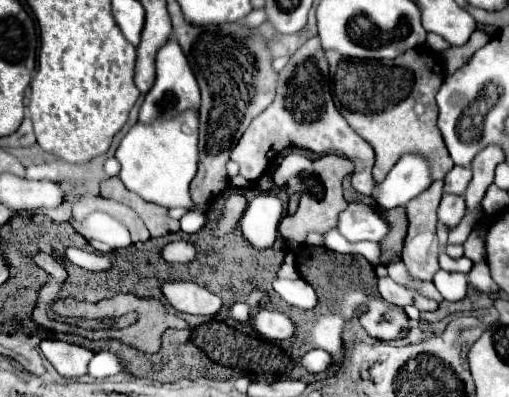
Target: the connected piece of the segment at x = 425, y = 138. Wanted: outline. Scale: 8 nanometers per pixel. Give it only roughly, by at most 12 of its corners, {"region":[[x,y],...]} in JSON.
{"region":[[426,49],[348,59],[338,111],[382,181],[406,153],[454,167],[436,127],[444,79]]}

